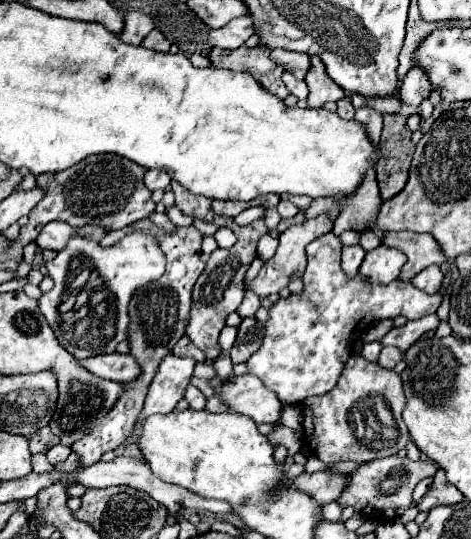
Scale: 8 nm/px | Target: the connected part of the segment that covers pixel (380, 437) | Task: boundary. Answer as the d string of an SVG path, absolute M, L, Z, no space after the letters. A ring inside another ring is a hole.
M351 356L331 392L307 398L301 404L305 442L315 450L317 458L327 464L339 460L361 464L395 456L409 440L409 430L401 418L403 406L405 394L399 374L383 370L361 356Z

